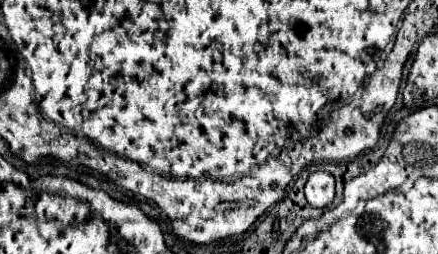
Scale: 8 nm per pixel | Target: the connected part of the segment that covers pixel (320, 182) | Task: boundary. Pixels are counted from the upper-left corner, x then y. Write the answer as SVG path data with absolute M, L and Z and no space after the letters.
M325 171L311 173L305 183L305 199L315 209L325 209L335 197L335 179Z

